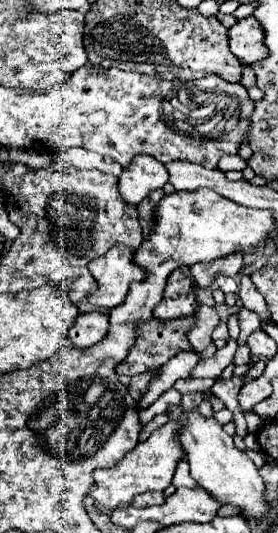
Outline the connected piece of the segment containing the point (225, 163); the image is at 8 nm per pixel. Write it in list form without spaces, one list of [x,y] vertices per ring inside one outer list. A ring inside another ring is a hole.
[[[225,155],[219,161],[219,169],[221,171],[243,171],[245,167],[247,167],[247,163],[239,155]]]

